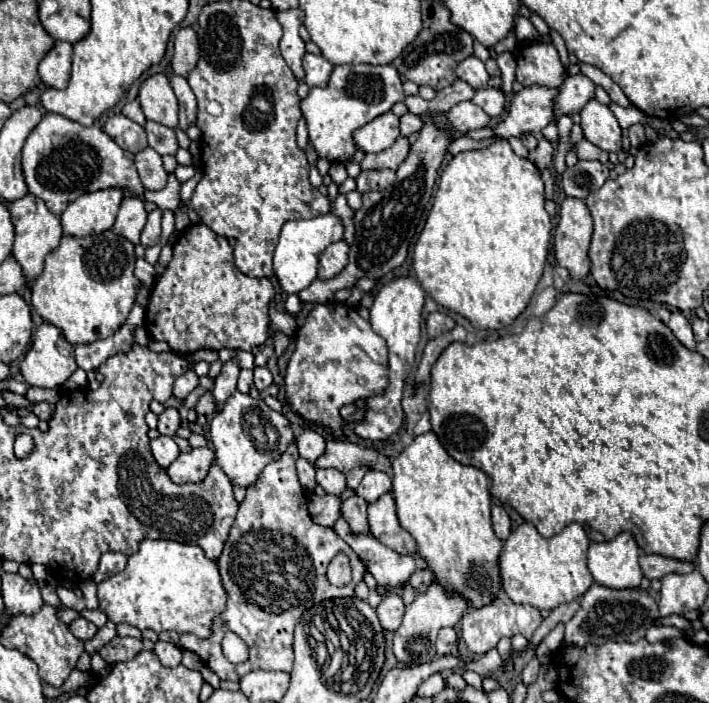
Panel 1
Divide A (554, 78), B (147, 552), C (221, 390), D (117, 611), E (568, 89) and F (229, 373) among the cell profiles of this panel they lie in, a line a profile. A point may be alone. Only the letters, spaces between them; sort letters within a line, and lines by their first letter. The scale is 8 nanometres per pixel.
A
B D
C F
E

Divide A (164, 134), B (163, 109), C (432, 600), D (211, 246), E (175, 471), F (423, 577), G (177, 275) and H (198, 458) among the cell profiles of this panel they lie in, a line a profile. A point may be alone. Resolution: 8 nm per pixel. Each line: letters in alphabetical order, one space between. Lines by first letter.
A
B
C
D G
E H
F

